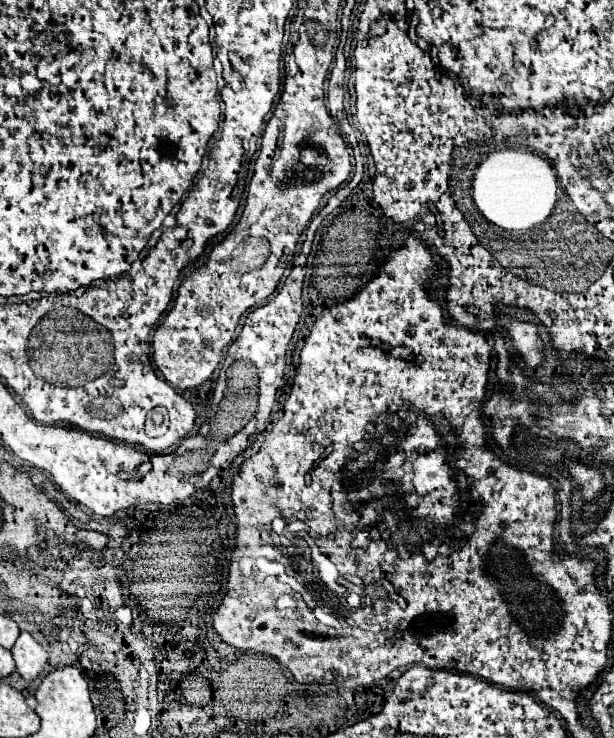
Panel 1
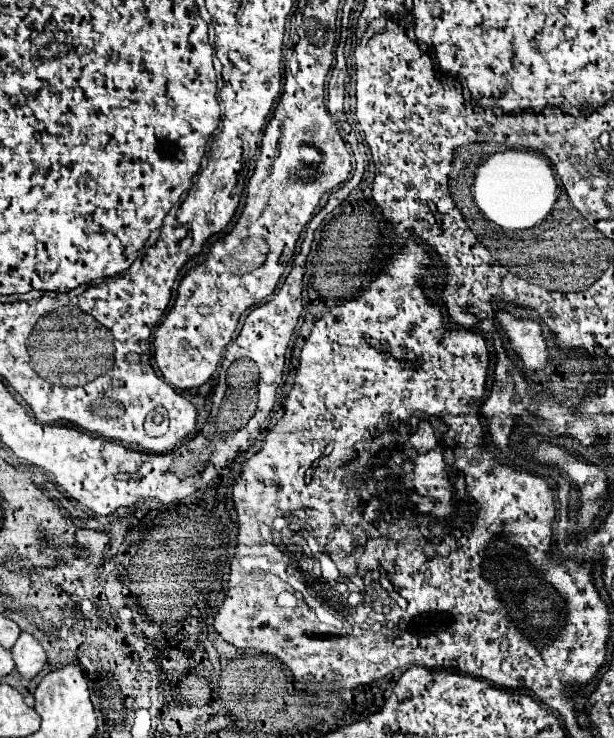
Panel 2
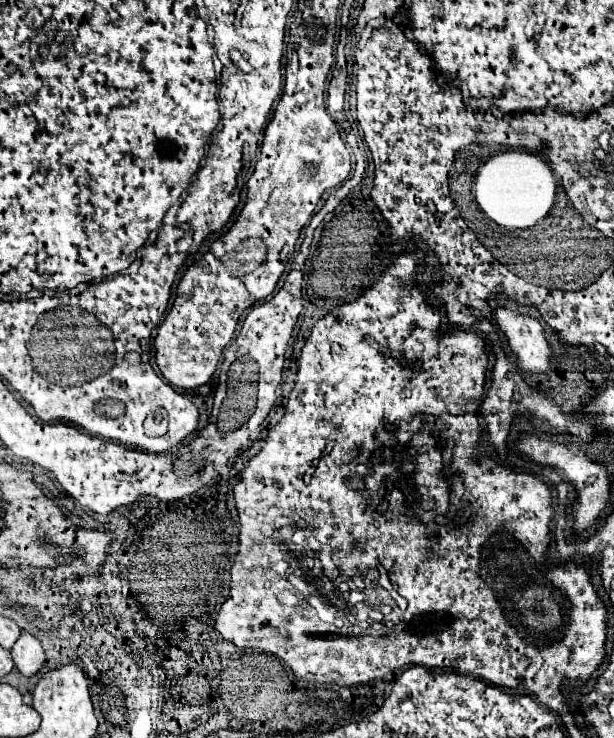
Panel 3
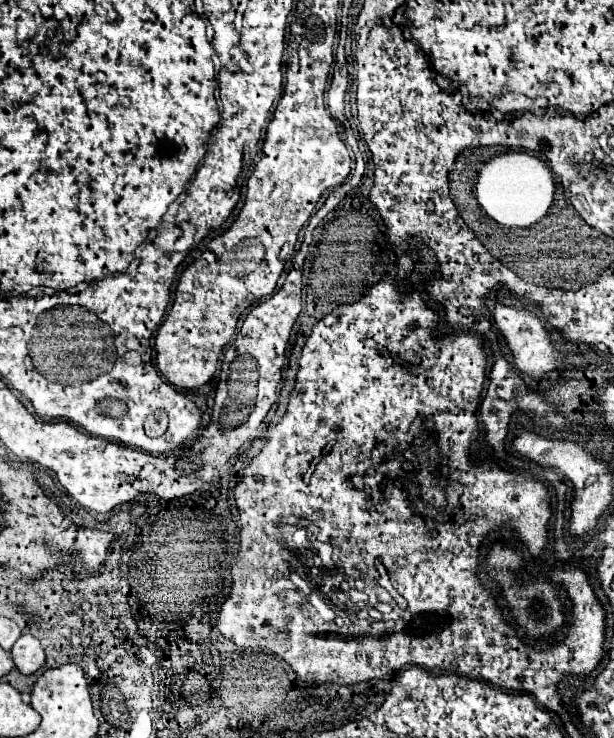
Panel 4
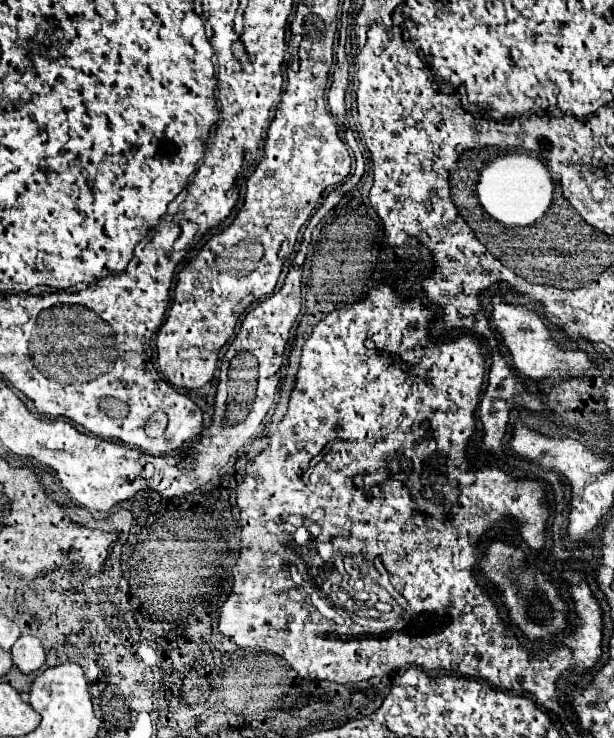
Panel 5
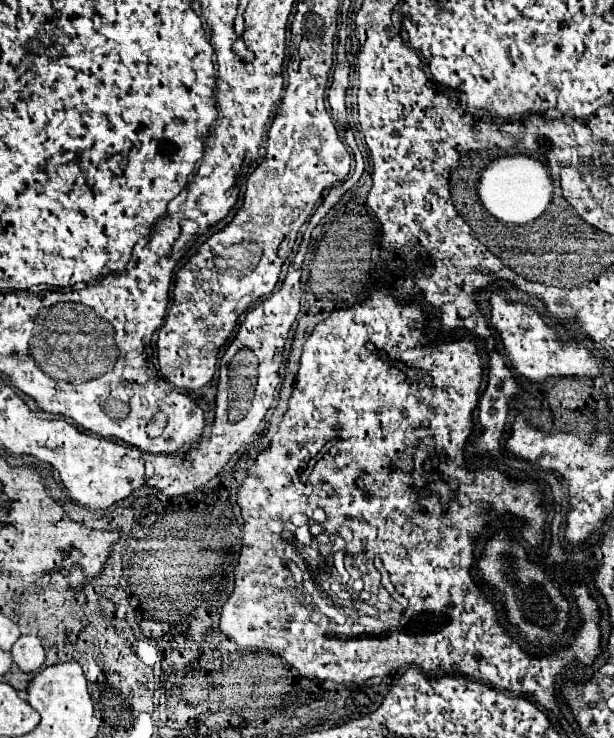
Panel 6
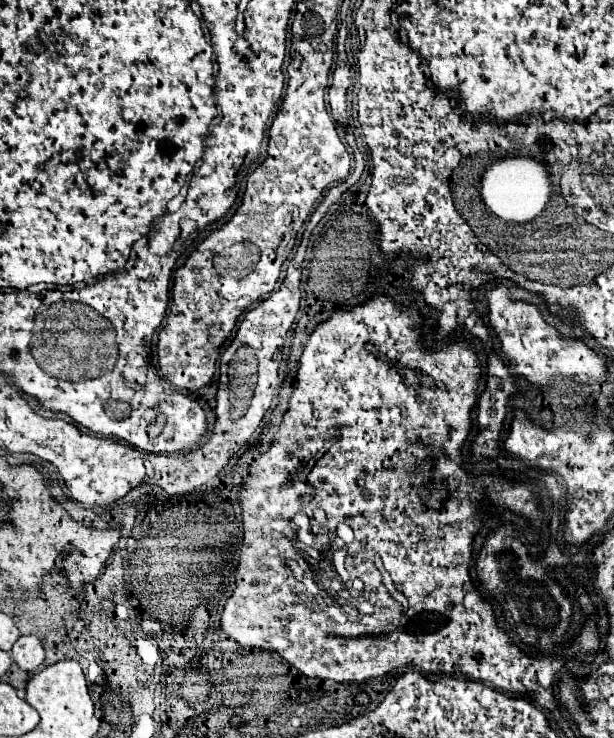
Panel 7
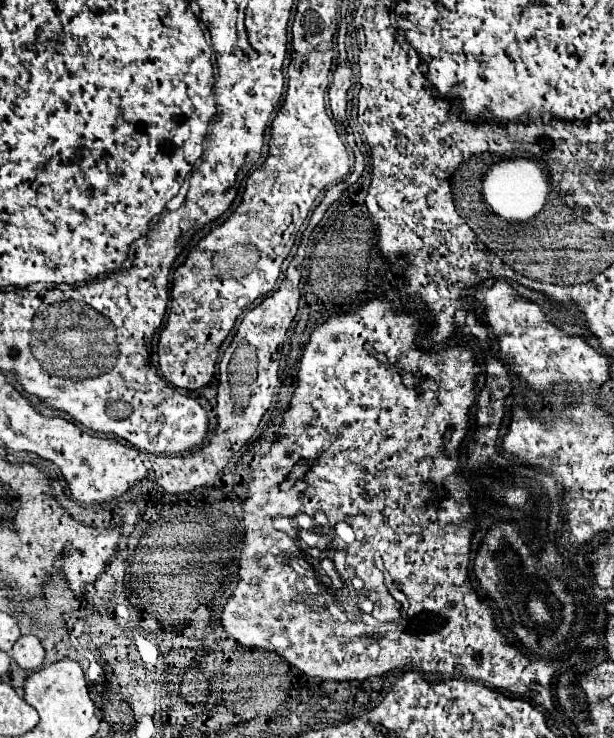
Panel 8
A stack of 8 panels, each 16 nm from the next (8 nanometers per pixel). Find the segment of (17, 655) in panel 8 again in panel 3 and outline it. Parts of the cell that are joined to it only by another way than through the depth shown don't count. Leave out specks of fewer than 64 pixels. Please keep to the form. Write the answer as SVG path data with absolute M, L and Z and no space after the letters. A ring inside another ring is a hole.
M22 634L16 640L16 644L12 646L12 658L14 658L16 668L24 676L34 676L36 672L44 668L44 662L46 662L44 648L40 640L34 638L32 634Z

